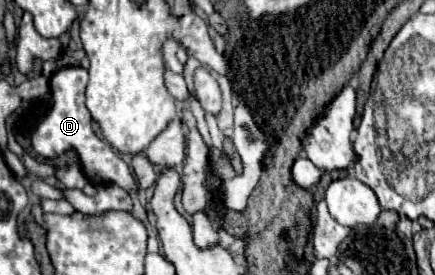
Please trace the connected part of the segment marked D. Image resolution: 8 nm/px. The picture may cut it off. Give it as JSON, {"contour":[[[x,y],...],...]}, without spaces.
{"contour":[[[80,66],[62,68],[50,78],[50,90],[52,90],[54,106],[52,106],[50,114],[34,130],[32,148],[34,148],[36,154],[40,154],[44,158],[56,158],[62,152],[74,148],[78,152],[78,156],[80,156],[80,164],[84,168],[84,174],[88,176],[90,182],[94,182],[94,184],[114,182],[114,184],[122,186],[124,190],[134,190],[136,180],[132,176],[132,170],[112,150],[112,146],[108,142],[100,140],[96,136],[96,132],[92,130],[92,116],[90,116],[90,112],[88,112],[88,108],[84,104],[86,84],[88,84],[88,72]]]}

